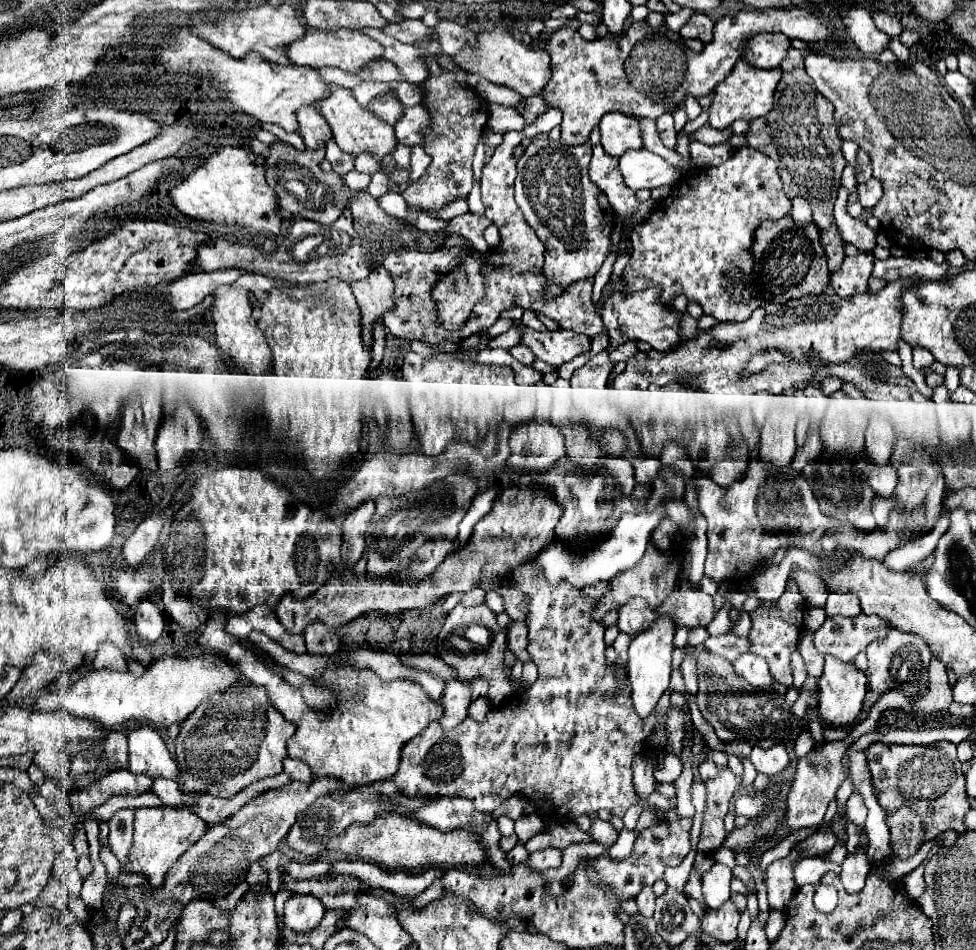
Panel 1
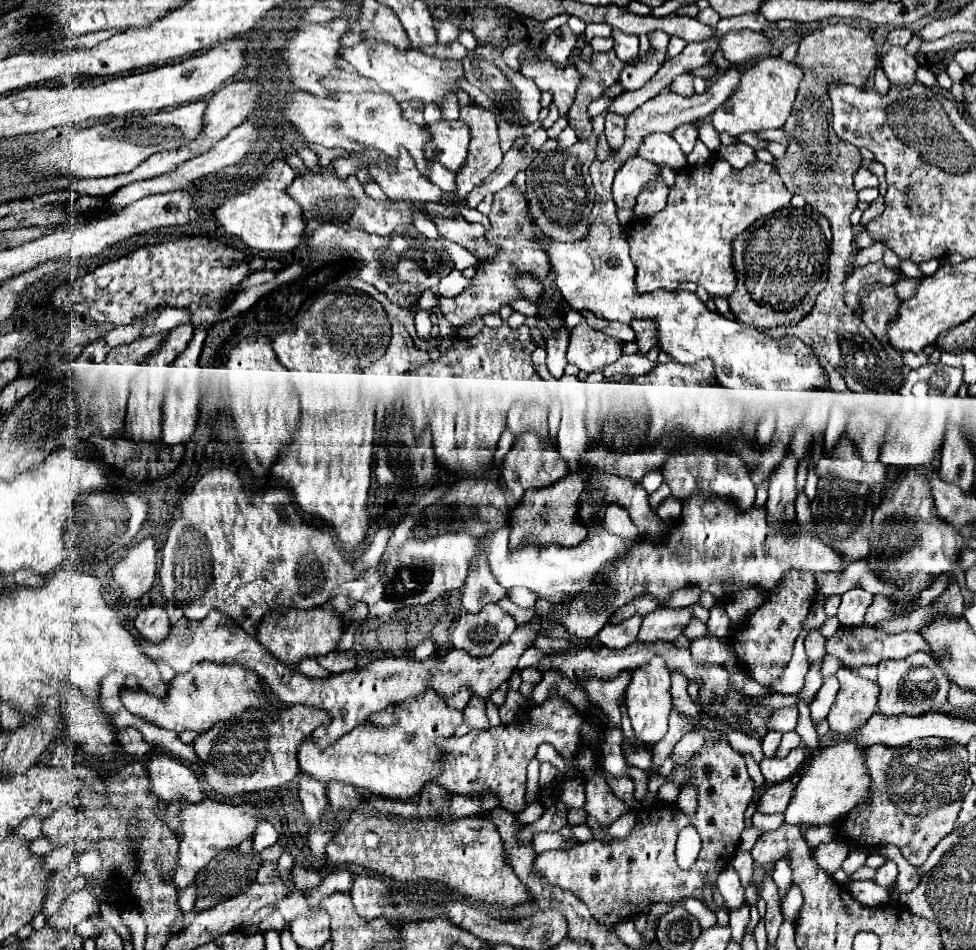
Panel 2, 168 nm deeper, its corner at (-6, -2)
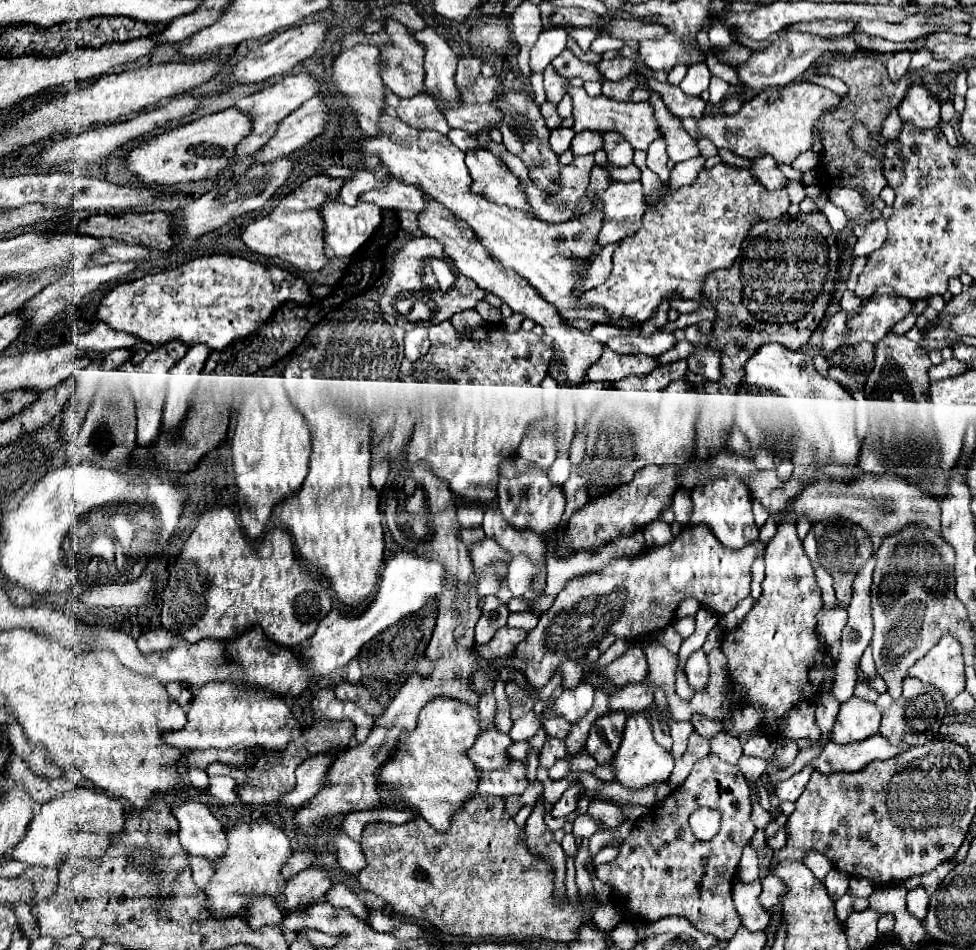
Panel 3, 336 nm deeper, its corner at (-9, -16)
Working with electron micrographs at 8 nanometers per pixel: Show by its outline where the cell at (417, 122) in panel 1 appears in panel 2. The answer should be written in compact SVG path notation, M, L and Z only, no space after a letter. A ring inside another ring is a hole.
M440 120L426 128L430 134L430 140L424 144L426 158L438 158L440 164L456 172L468 152L468 126L464 126L460 120Z

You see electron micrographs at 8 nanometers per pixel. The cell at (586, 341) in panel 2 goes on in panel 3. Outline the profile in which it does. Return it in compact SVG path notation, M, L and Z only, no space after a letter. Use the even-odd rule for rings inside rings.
M603 350L599 364L591 366L587 378L591 382L617 382L627 376L647 376L659 366L659 362L651 356L619 356L611 350Z

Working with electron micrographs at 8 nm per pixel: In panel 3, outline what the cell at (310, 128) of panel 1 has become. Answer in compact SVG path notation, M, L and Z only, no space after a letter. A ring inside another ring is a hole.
M389 176L386 189L366 192L361 195L361 199L373 202L381 208L401 208L401 210L411 210L411 212L421 212L427 204L427 196L421 192L419 186L401 184Z

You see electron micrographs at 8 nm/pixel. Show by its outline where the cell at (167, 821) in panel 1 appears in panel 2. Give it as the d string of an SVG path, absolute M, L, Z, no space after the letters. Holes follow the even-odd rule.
M202 800L198 804L186 804L178 818L180 818L180 832L178 836L178 862L172 874L172 882L176 888L186 888L194 882L196 874L224 848L238 846L244 838L252 838L256 830L256 814L258 810L252 806L232 806L220 804L216 800Z

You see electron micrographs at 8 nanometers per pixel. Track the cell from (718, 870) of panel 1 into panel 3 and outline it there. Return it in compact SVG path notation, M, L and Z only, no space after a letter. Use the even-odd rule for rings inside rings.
M761 880L749 884L739 882L733 886L733 902L741 916L741 924L749 932L765 930L773 916L773 910L767 910L759 904L759 894L761 894Z

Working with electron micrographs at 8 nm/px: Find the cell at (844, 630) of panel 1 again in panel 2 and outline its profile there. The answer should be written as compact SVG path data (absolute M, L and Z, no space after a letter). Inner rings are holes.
M862 624L862 626L840 626L836 630L836 634L826 638L826 654L836 656L838 660L844 662L846 668L852 668L852 670L858 670L864 664L880 664L882 660L908 658L908 654L914 654L918 650L922 650L926 654L932 654L928 644L920 638L920 634L910 632L910 630L890 634L888 630L882 630L878 626L868 626L868 624Z

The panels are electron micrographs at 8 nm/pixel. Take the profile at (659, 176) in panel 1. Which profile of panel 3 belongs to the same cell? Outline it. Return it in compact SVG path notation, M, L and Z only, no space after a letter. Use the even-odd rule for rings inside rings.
M611 182L599 196L603 202L603 228L597 246L607 246L633 236L645 214L641 182Z

